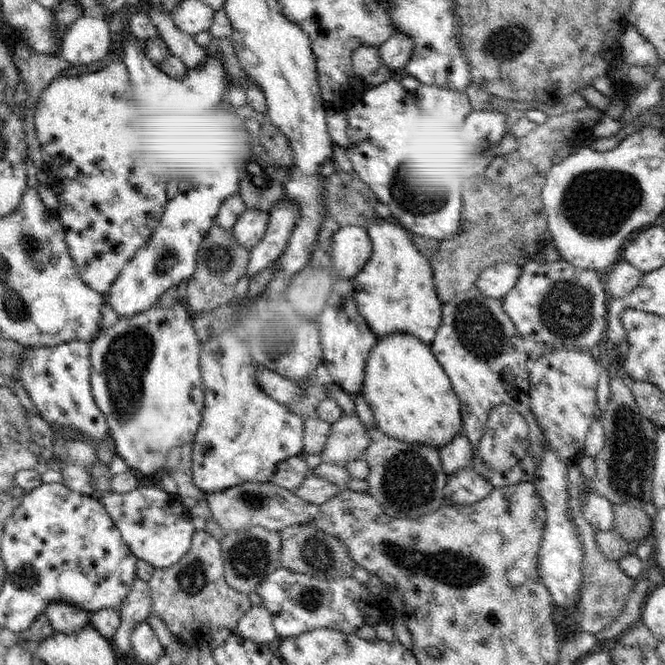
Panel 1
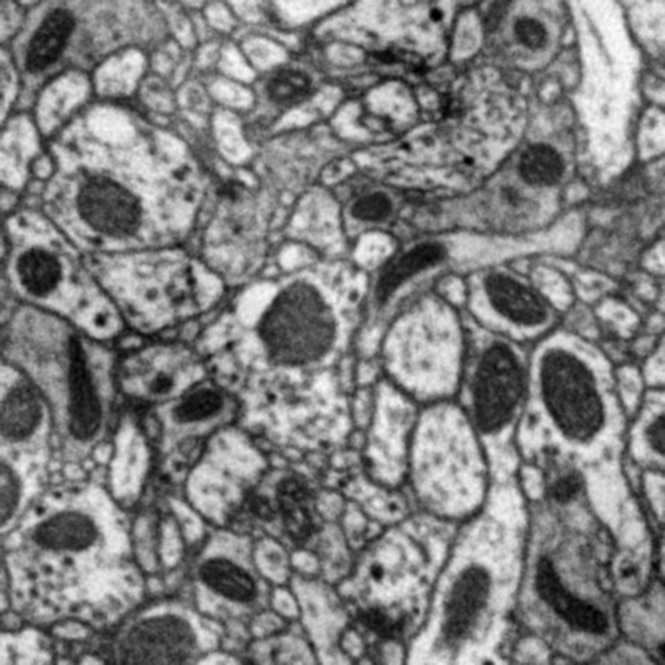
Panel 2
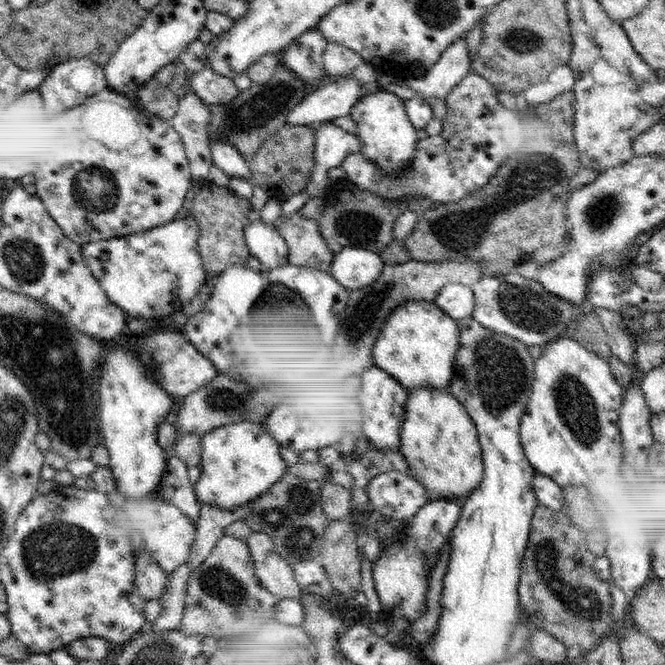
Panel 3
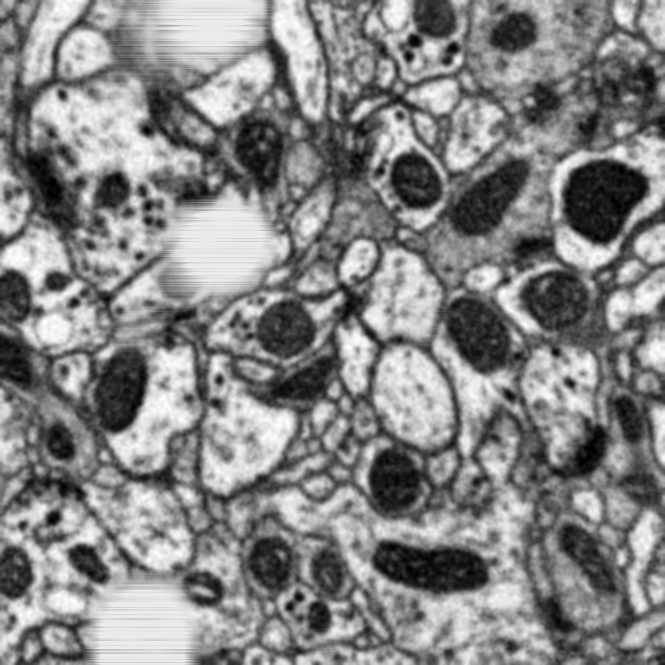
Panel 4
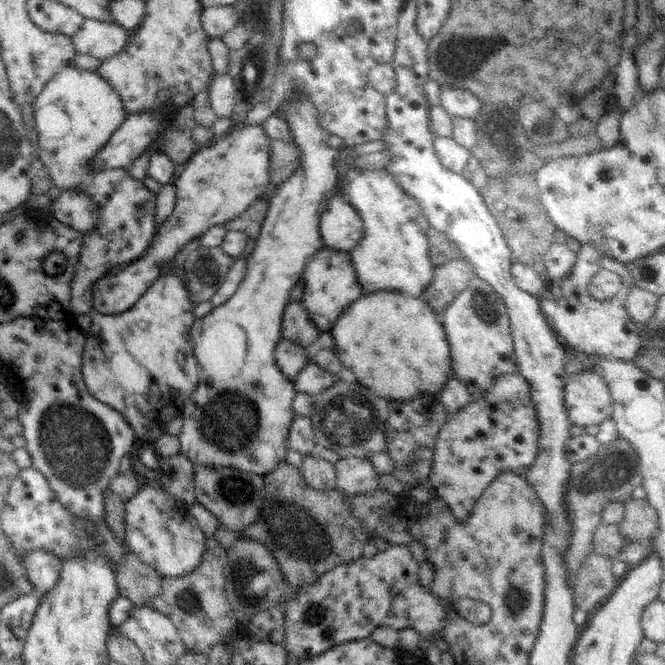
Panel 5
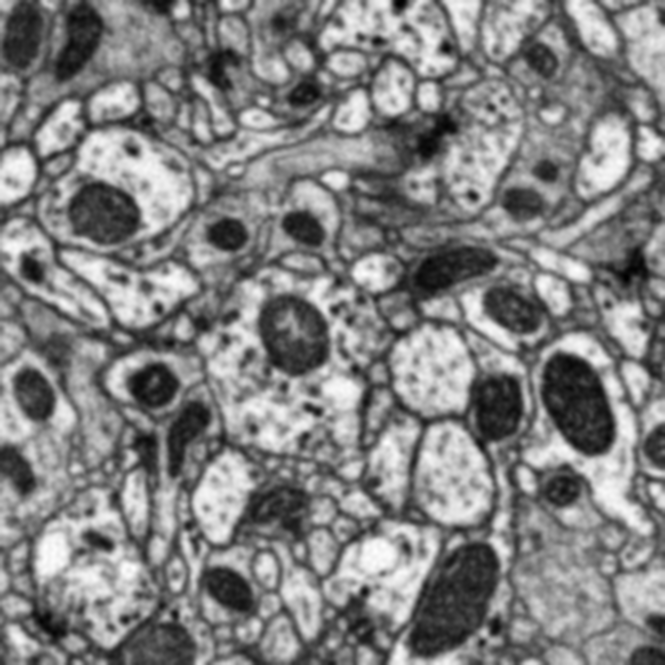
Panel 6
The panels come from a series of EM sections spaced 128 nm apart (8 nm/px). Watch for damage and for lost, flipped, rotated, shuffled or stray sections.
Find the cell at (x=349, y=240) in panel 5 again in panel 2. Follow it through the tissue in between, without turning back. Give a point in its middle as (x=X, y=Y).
(x=373, y=249)

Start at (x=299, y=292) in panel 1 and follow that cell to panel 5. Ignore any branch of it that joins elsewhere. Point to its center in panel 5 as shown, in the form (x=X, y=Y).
(x=298, y=328)

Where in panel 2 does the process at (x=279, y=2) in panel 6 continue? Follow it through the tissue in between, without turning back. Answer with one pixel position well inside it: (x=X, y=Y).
(x=265, y=54)

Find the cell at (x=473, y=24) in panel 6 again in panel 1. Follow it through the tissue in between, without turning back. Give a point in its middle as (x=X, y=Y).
(x=450, y=108)

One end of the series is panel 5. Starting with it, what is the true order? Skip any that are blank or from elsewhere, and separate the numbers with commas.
5, 1, 4, 3, 2, 6

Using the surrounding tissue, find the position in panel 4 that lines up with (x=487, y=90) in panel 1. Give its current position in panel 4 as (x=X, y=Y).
(x=479, y=87)

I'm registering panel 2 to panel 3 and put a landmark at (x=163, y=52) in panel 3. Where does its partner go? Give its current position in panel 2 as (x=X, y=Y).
(x=159, y=47)

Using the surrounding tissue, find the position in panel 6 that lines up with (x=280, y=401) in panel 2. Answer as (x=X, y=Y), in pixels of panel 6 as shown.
(x=280, y=412)

